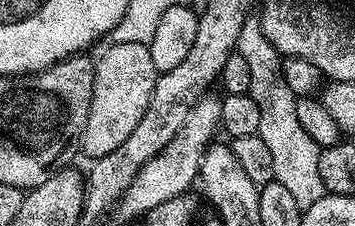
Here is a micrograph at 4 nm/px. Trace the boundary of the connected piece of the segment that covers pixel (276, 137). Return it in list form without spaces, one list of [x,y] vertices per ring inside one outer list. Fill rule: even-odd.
[[[251,16],[240,28],[240,40],[236,51],[244,60],[248,60],[248,68],[252,75],[249,96],[256,100],[256,108],[260,108],[260,128],[258,135],[264,144],[268,144],[272,152],[272,172],[274,181],[284,184],[288,193],[296,200],[296,204],[303,208],[316,204],[326,195],[324,180],[320,180],[320,156],[322,150],[304,132],[300,119],[296,117],[296,104],[298,97],[288,88],[286,77],[282,71],[284,65],[283,55],[268,44],[257,17]]]

